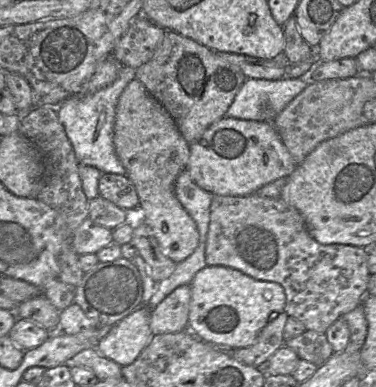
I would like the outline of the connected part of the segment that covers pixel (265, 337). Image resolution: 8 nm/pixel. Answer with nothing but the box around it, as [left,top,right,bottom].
[220,311,288,371]

